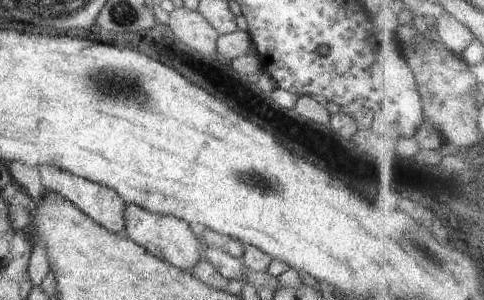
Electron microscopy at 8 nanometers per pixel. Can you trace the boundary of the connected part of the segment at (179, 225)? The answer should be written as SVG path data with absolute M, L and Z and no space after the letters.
M130 203L125 204L124 216L127 236L156 258L186 272L191 272L202 260L201 254L198 252L202 242L194 235L185 220L172 215L156 214Z

